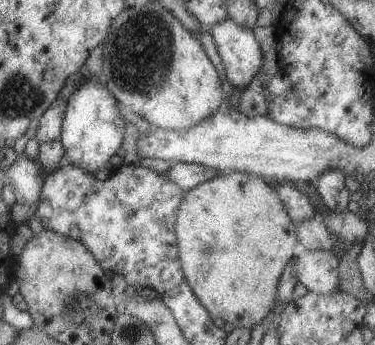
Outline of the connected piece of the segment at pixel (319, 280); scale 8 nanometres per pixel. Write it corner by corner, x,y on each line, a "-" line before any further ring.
302,245
294,247
294,257
290,259
296,281
300,281
308,293
332,295
338,291
340,259
334,251
310,251

